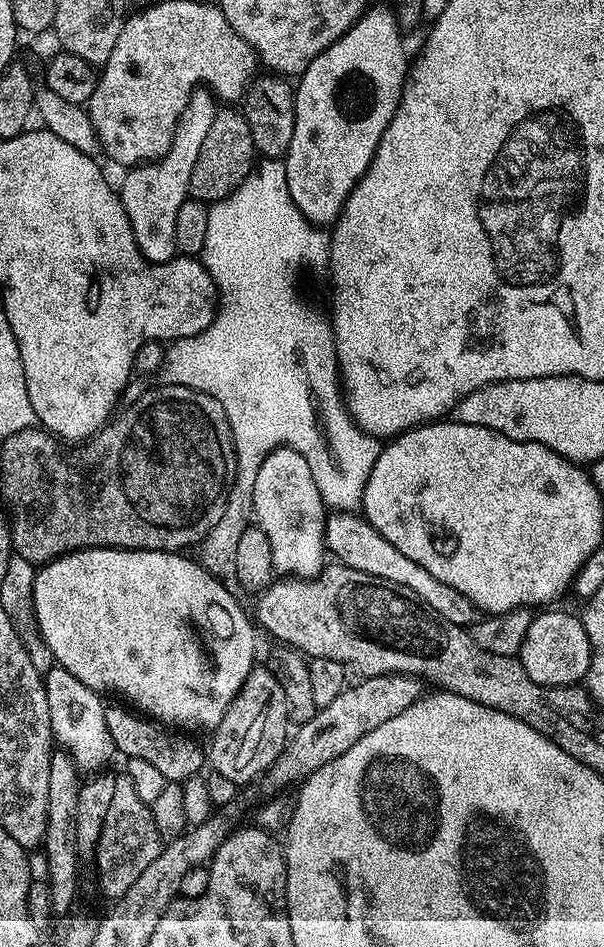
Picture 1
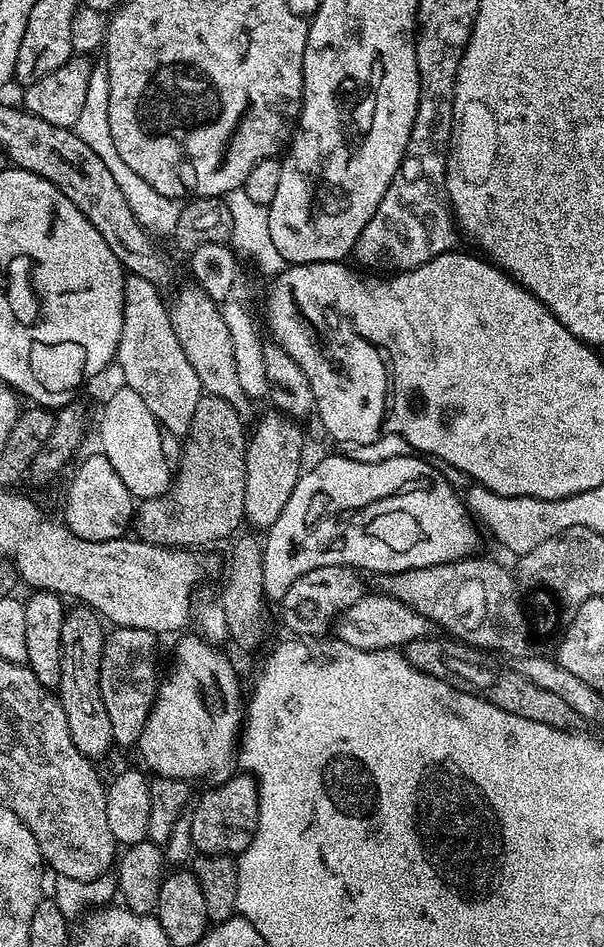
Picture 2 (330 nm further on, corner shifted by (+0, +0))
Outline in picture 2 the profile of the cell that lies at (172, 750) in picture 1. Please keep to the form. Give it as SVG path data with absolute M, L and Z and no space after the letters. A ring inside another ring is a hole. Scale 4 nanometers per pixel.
M117 628L111 629L106 635L103 644L102 662L99 668L99 692L102 694L102 702L105 703L106 714L109 715L111 734L113 743L115 745L130 746L137 745L140 741L142 730L145 728L145 723L148 720L148 715L151 712L151 708L155 703L156 693L158 691L158 679L156 680L156 668L154 666L154 660L156 658L156 640L157 635L148 630L142 630L141 628Z

